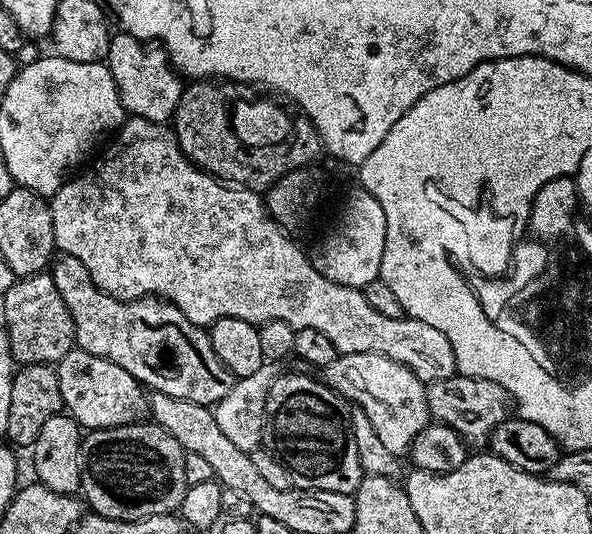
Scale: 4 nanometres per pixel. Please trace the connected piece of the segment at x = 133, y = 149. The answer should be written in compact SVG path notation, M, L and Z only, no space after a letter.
M129 117L124 125L115 131L111 141L103 147L103 150L105 150L104 155L100 158L100 162L94 163L85 174L77 173L75 176L72 176L77 176L77 178L69 177L64 185L50 198L52 215L54 216L54 240L56 241L57 251L60 254L69 254L78 260L82 260L82 265L86 267L86 272L90 272L90 280L94 280L94 284L102 292L114 296L120 302L132 302L136 298L155 296L165 302L172 302L184 313L186 320L190 320L194 324L205 328L211 327L213 322L223 318L237 318L238 320L246 320L247 322L257 324L270 321L284 321L292 326L295 331L302 328L315 328L317 332L323 332L334 343L337 355L357 354L358 352L381 354L398 364L402 364L406 368L410 368L420 377L421 382L425 384L446 380L457 373L454 348L450 348L450 340L446 340L446 336L442 336L442 332L438 332L438 328L433 328L430 324L426 324L417 318L382 316L376 309L370 308L370 304L366 304L366 296L363 289L347 286L346 284L338 284L337 282L330 281L326 276L322 276L322 272L318 272L315 261L309 255L307 258L288 239L291 237L270 217L265 199L257 191L233 188L231 185L221 182L219 178L213 178L211 174L206 173L204 170L199 170L182 152L182 148L176 139L176 131L172 129L171 125L155 122L154 120Z

